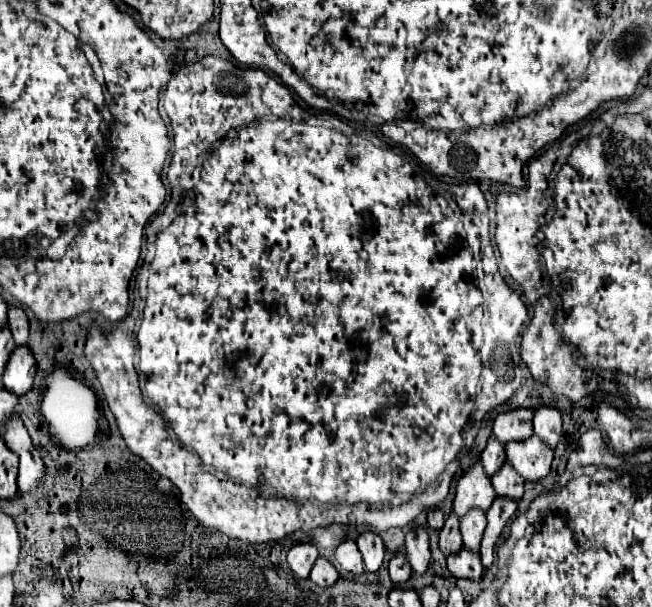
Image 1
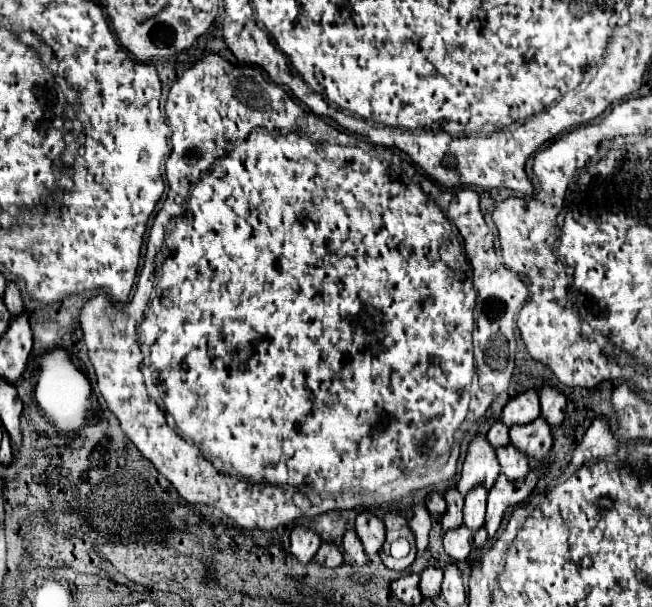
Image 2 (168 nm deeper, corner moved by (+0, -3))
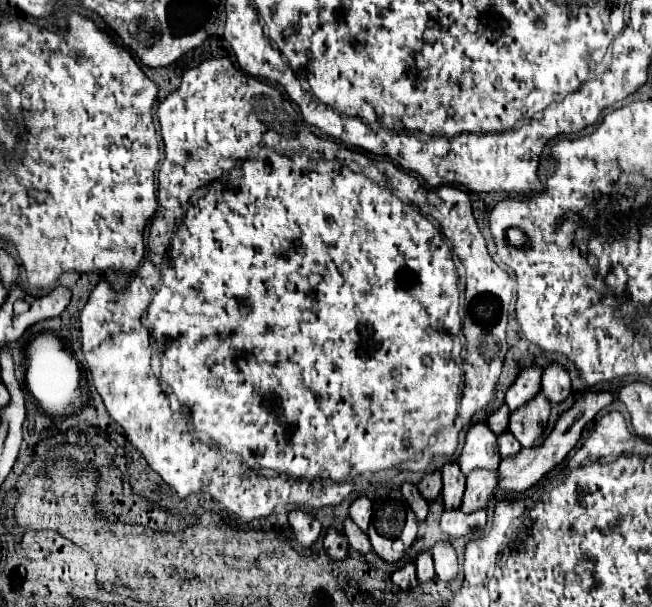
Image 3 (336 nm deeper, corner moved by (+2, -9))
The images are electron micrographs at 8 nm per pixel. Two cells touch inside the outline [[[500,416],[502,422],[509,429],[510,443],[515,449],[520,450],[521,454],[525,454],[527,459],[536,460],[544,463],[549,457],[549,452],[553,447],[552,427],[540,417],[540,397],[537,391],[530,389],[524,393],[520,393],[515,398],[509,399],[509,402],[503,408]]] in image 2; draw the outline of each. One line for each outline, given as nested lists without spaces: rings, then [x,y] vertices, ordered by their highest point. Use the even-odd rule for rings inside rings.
[[[530,389],[509,399],[502,411],[499,421],[507,428],[525,426],[540,417],[540,397],[537,391]]]
[[[542,417],[525,426],[512,426],[509,437],[515,449],[539,463],[546,461],[553,447],[552,427]]]

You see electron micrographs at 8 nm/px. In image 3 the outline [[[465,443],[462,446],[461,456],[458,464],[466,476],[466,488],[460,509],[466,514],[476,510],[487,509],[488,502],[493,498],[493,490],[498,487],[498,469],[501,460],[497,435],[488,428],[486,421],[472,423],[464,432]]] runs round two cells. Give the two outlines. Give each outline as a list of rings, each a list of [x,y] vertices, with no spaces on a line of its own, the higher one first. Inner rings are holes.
[[[486,421],[472,423],[464,432],[465,443],[462,446],[458,464],[464,476],[475,469],[498,471],[501,455],[499,453],[497,435],[488,428]]]
[[[475,469],[470,475],[466,476],[466,488],[460,509],[466,514],[471,514],[476,510],[487,509],[488,502],[493,498],[493,490],[498,487],[498,471],[484,471]]]

